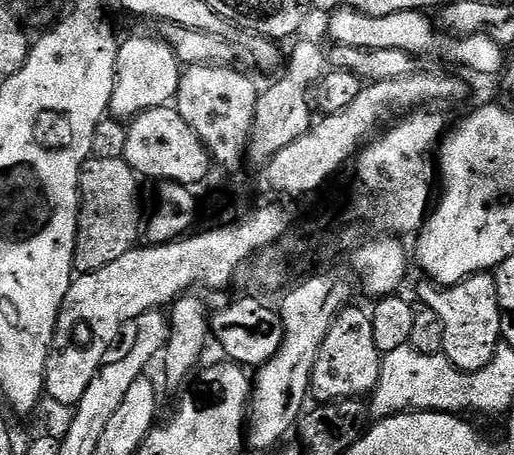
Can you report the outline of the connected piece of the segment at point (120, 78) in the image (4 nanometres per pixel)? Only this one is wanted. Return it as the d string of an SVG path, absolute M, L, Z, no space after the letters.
M138 36L117 47L115 60L115 86L109 104L109 113L130 120L146 109L169 105L176 96L182 71L172 48L163 39Z

